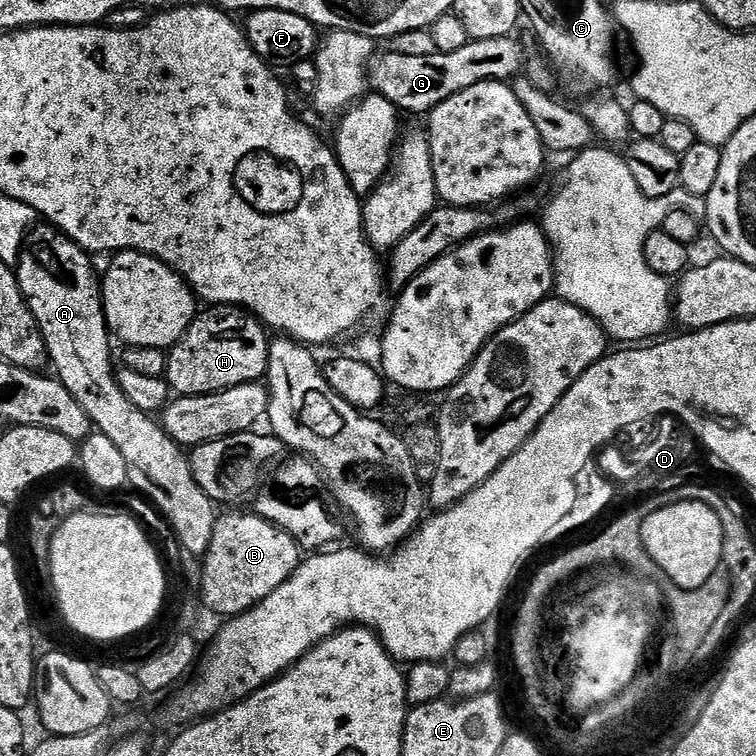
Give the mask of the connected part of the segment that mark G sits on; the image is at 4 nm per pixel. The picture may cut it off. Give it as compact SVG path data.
M512 36L486 38L485 40L469 39L462 50L435 52L426 58L413 58L411 54L398 54L391 50L375 57L370 68L370 88L375 95L384 96L400 109L401 113L431 113L446 98L454 98L470 86L487 80L511 81L521 75L525 66L526 51Z

